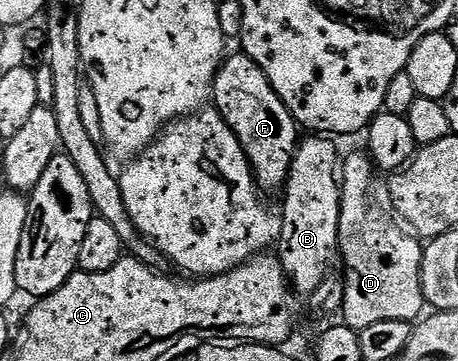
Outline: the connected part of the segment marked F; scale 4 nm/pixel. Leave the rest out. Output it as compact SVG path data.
M244 52L237 53L234 55L231 53L218 67L218 75L214 77L212 106L228 124L228 128L232 128L236 140L240 140L240 148L244 150L244 156L248 156L250 169L254 171L255 179L267 191L269 191L268 189L281 191L285 187L286 177L292 164L292 156L300 141L300 127L288 112L284 100L280 100L280 96L272 88L268 76L264 76L260 64L256 64L256 60L252 60Z

